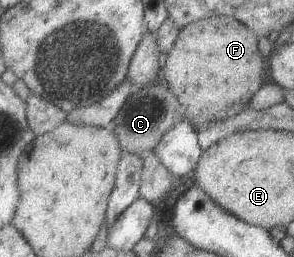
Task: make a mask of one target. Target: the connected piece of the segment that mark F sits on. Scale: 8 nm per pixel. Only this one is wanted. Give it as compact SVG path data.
M226 16L206 18L180 30L174 49L164 57L162 80L178 97L198 132L206 123L238 117L260 91L267 61L258 49L259 39L251 27Z

